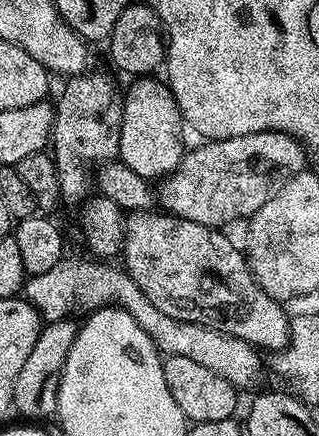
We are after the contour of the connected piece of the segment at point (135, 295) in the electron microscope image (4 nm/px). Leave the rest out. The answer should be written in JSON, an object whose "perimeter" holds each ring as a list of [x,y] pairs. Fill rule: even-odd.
{"perimeter":[[[68,257],[62,262],[53,264],[49,272],[41,272],[28,277],[25,282],[25,297],[34,306],[35,311],[44,323],[59,322],[72,312],[71,306],[76,306],[82,312],[100,310],[102,306],[117,306],[120,310],[129,312],[145,332],[153,340],[160,355],[176,354],[189,356],[189,360],[217,372],[217,376],[225,376],[229,384],[236,388],[251,386],[259,378],[263,370],[260,351],[249,345],[245,340],[210,330],[207,326],[198,326],[192,322],[182,322],[173,316],[165,316],[161,308],[152,304],[137,288],[135,281],[127,275],[126,269],[103,260],[82,262],[79,258]]]}

